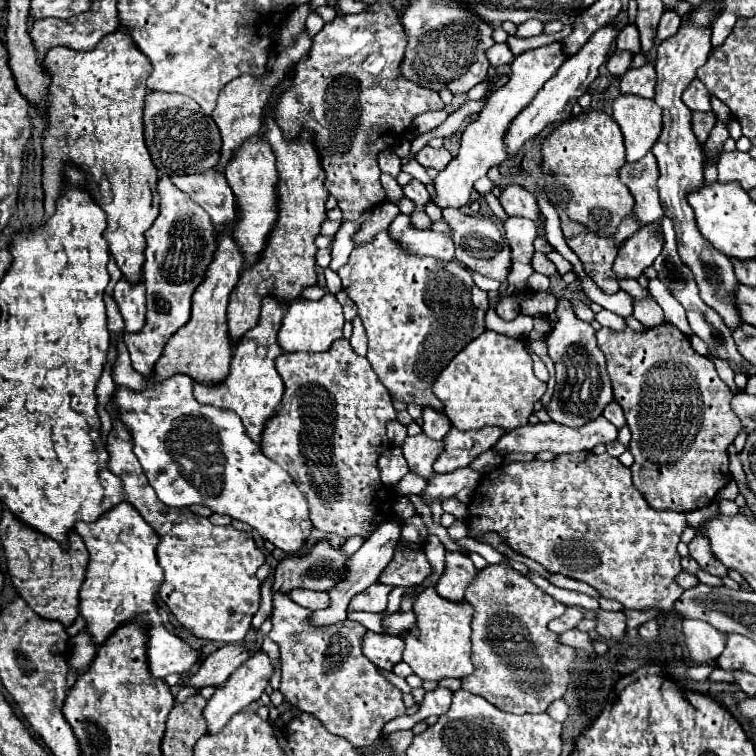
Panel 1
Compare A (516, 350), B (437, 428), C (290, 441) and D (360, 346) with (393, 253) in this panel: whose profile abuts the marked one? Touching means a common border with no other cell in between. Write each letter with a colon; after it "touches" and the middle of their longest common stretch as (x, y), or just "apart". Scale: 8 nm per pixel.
A: touches (445, 367)
B: touches (434, 409)
C: touches (378, 378)
D: touches (365, 332)

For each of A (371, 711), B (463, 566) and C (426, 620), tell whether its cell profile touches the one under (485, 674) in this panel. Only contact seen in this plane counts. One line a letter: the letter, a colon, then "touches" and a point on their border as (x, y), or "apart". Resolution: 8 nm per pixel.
A: apart
B: touches (467, 585)
C: touches (470, 639)

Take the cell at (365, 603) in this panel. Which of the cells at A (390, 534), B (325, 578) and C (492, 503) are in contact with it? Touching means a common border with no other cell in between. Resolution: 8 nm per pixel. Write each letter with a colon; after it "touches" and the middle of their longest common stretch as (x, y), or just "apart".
A: touches (358, 593)
B: apart
C: apart

